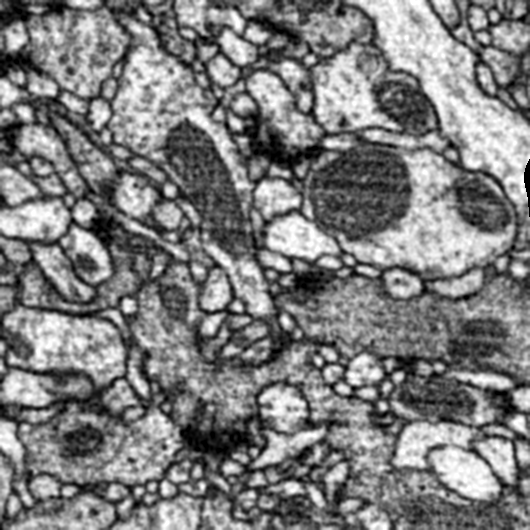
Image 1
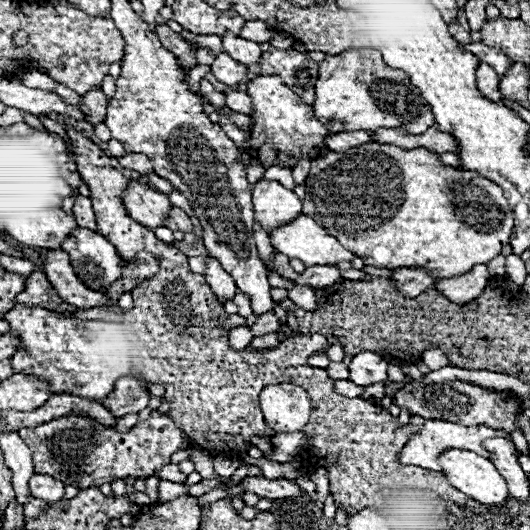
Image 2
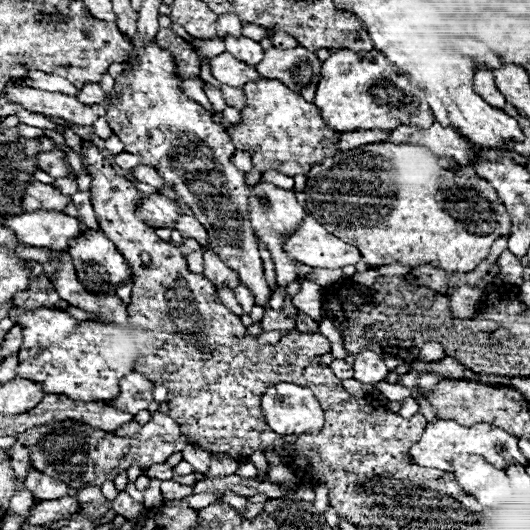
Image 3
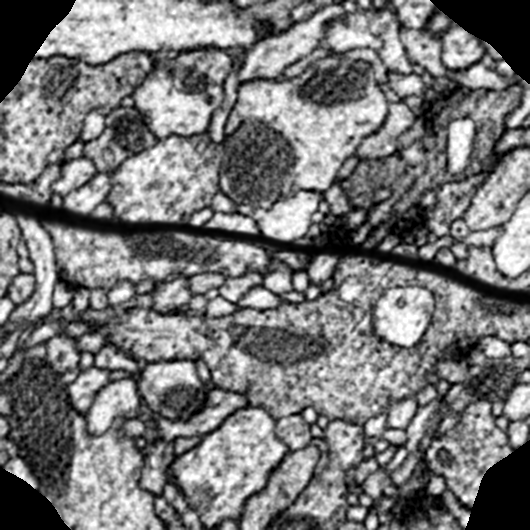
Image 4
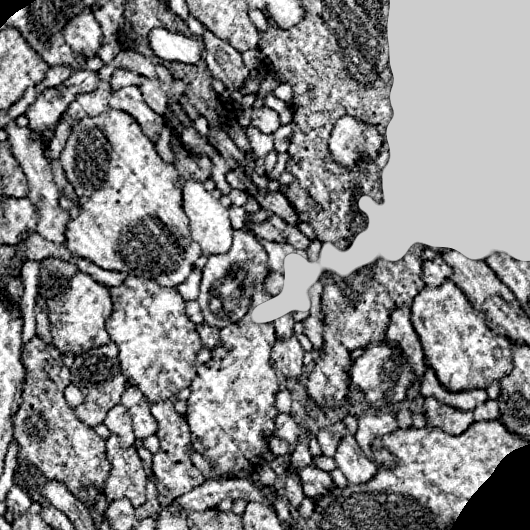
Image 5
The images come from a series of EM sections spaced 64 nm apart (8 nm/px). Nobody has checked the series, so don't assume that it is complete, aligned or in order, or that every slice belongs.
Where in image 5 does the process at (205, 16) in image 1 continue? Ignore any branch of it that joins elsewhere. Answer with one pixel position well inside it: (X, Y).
(127, 478)

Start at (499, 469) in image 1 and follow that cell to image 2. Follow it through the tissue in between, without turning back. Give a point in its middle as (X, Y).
(502, 453)

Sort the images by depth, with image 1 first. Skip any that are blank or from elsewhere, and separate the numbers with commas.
1, 2, 3, 4, 5

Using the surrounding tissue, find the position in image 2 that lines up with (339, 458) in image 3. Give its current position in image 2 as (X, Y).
(339, 458)

